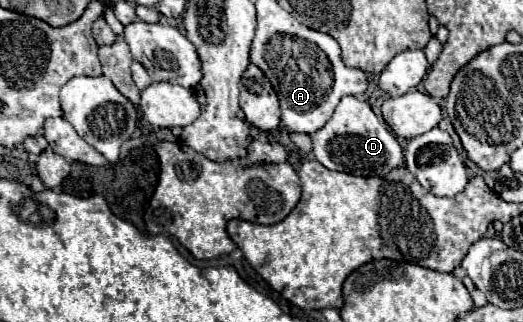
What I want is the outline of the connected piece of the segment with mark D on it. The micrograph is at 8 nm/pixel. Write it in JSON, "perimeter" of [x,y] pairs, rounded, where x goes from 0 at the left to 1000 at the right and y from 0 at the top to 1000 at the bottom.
{"perimeter":[[[658,298],[650,311],[620,398],[597,416],[597,453],[597,478],[616,516],[677,547],[738,547],[746,528],[772,509],[769,453],[757,422],[742,404],[734,373],[711,348],[707,323],[681,298]]]}

